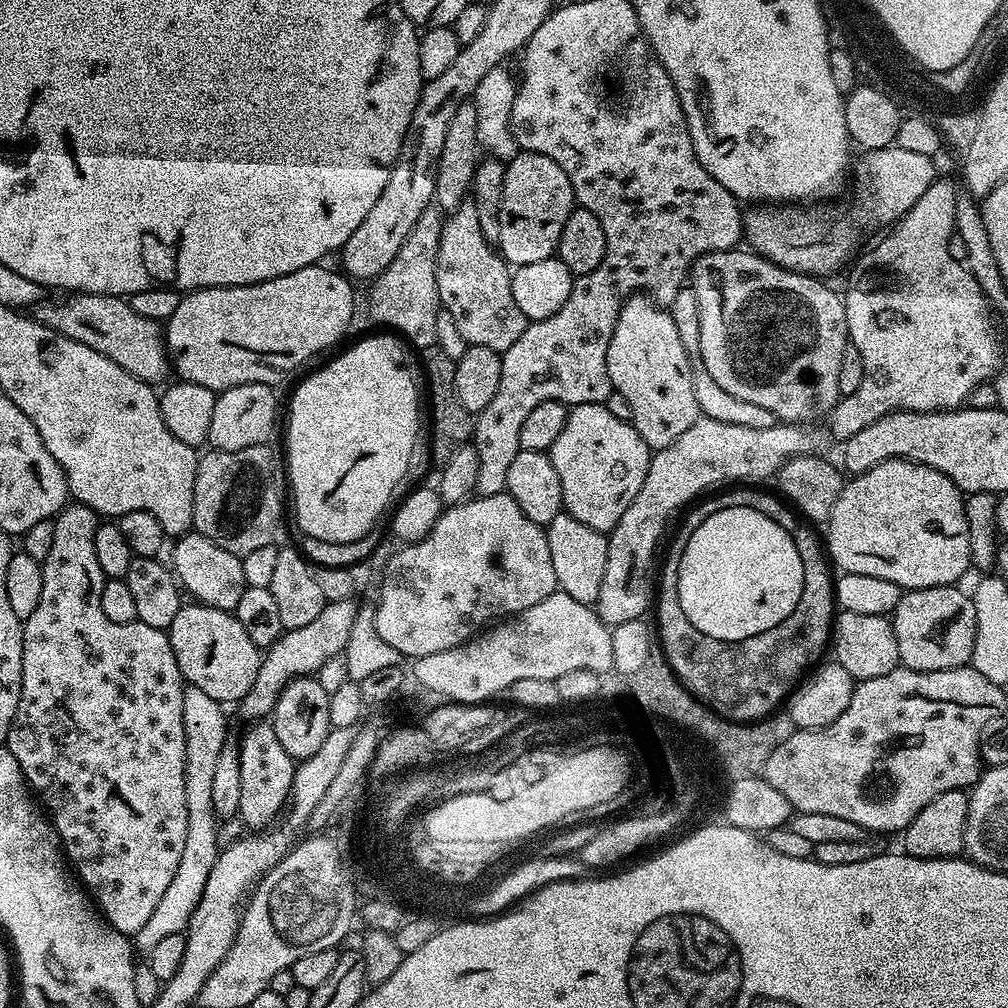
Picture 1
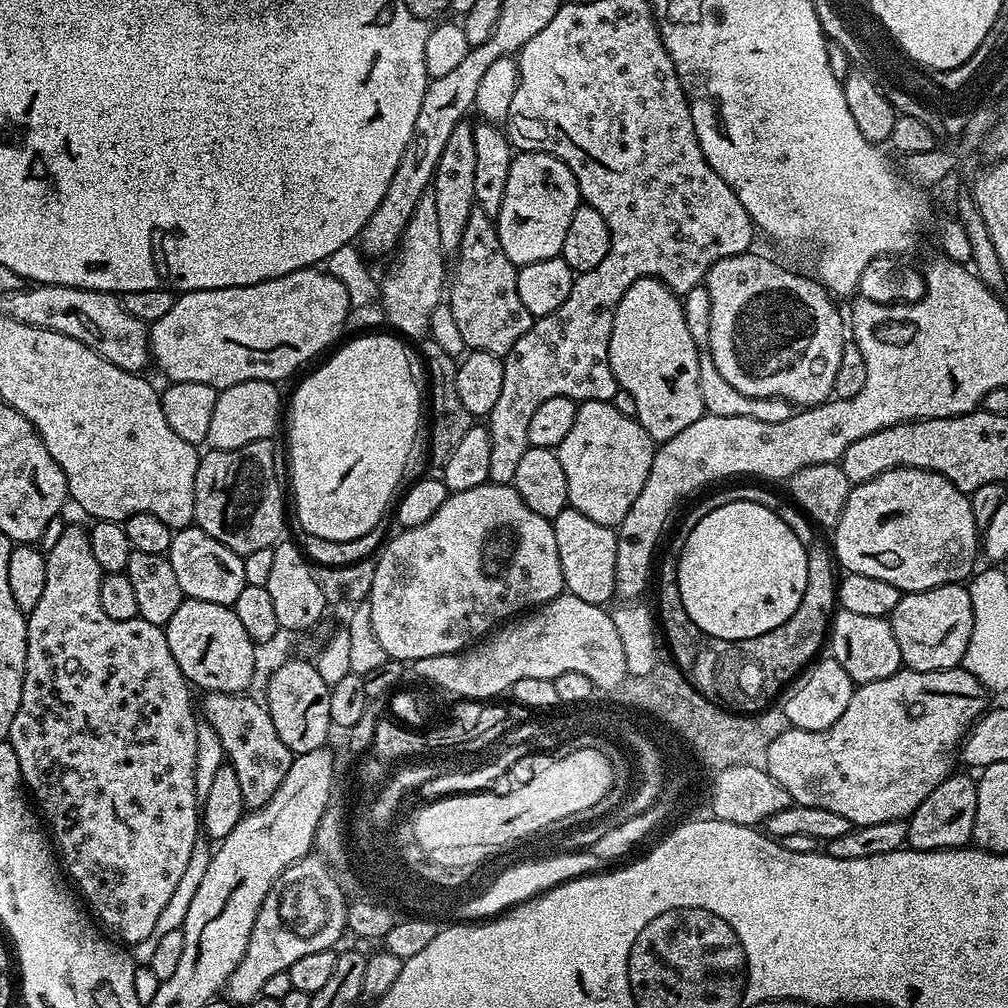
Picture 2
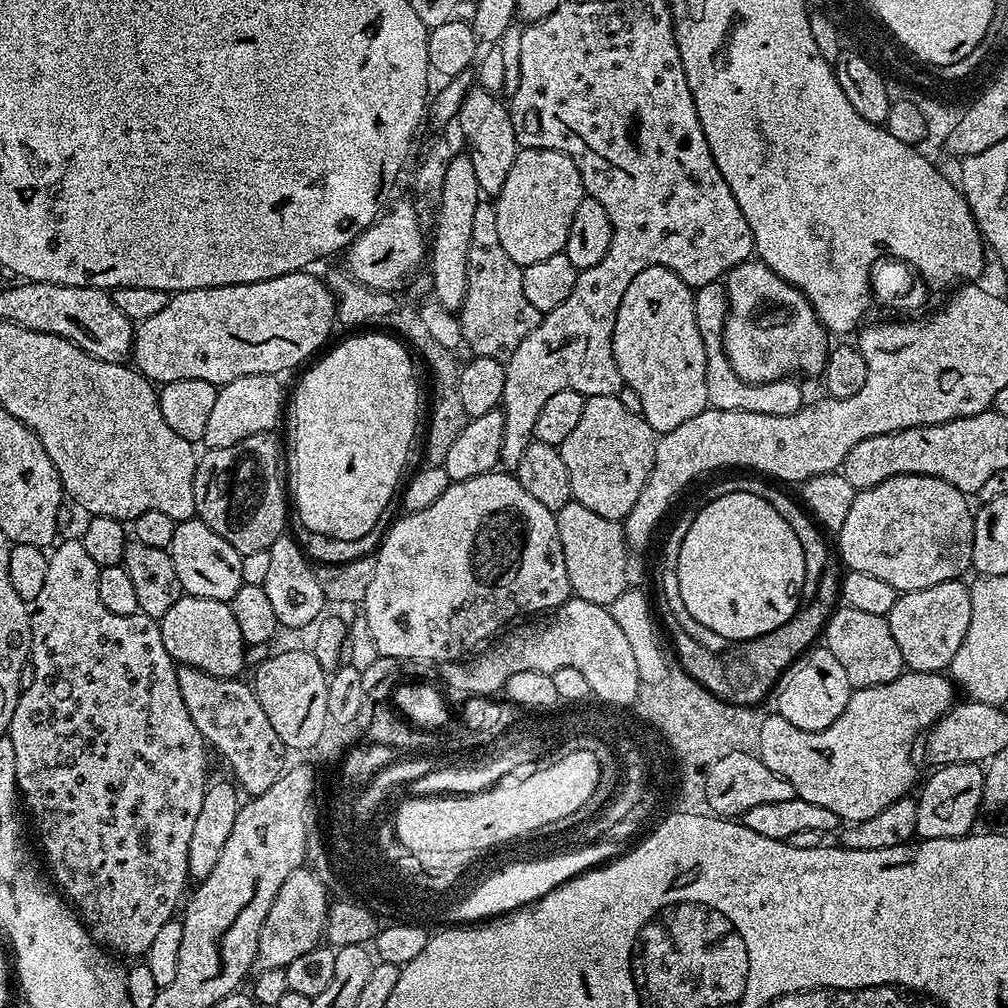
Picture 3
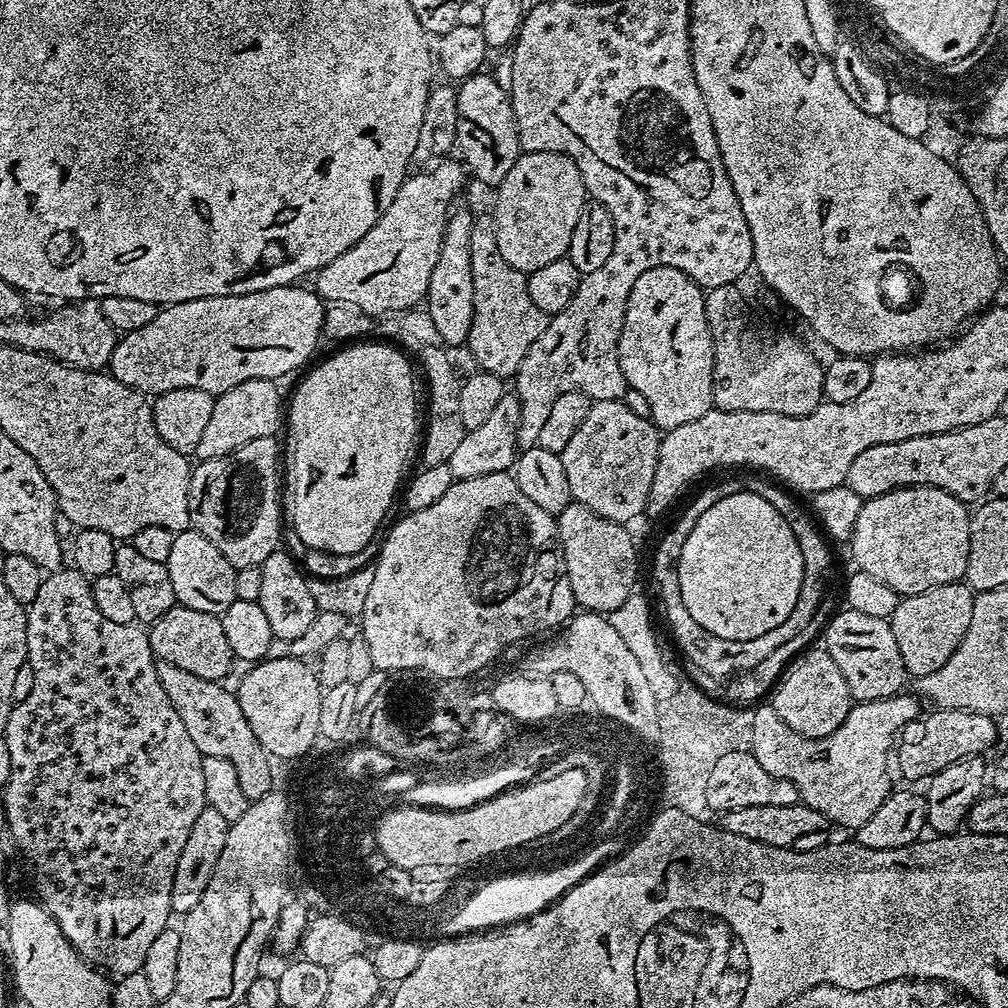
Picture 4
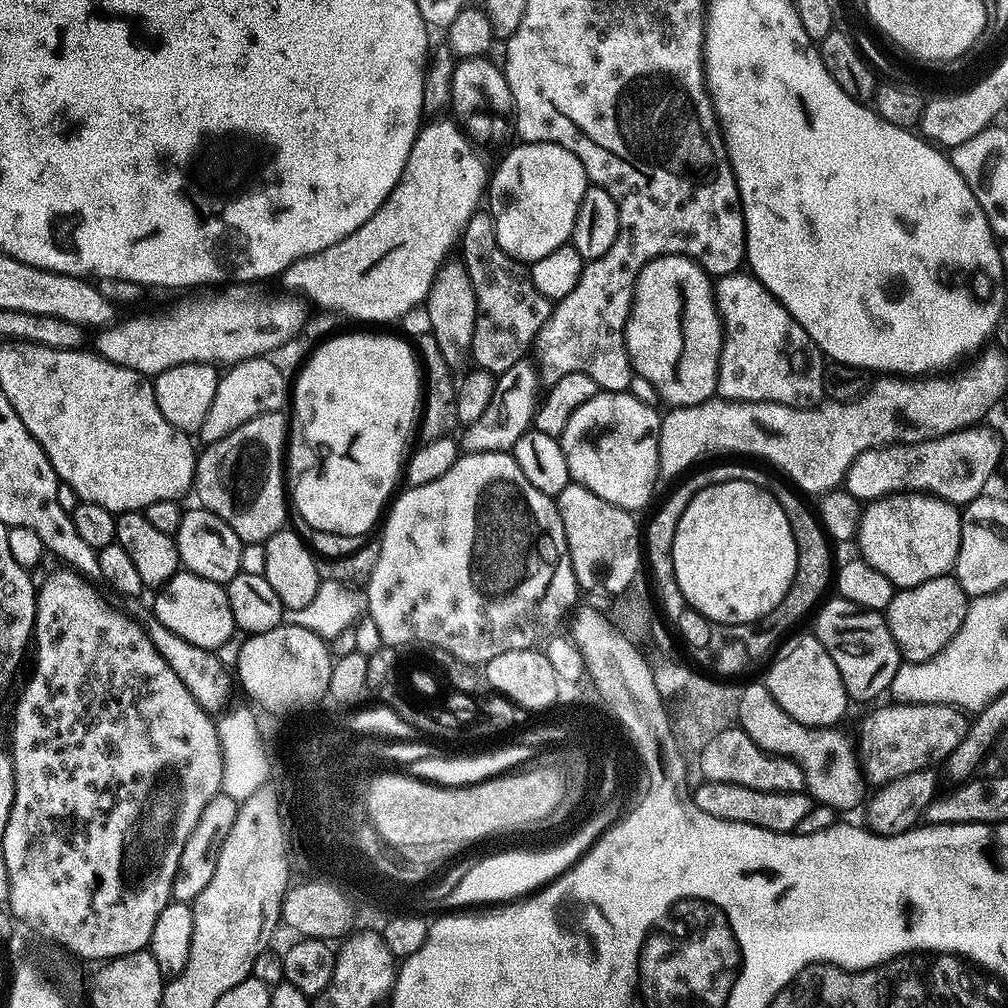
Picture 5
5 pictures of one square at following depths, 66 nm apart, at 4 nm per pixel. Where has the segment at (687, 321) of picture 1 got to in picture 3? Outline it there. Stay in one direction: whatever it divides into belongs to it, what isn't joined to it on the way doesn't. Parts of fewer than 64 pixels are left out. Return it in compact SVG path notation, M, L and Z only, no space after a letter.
M723 283L707 284L694 292L694 322L698 322L698 334L706 346L706 394L709 405L727 412L750 414L774 414L789 416L805 407L804 392L792 378L771 380L765 384L748 384L730 366L724 349L724 323L728 317L728 290Z

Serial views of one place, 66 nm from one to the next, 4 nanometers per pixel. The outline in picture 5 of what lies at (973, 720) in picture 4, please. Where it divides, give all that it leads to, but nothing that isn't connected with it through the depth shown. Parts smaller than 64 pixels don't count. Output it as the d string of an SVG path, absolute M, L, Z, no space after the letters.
M888 704L885 708L880 708L872 713L864 722L862 736L860 738L862 746L862 768L866 773L866 780L869 785L879 786L889 784L892 780L897 780L900 776L923 772L931 769L932 764L947 761L948 756L964 740L964 735L968 732L970 720L959 708L953 708L950 704Z

